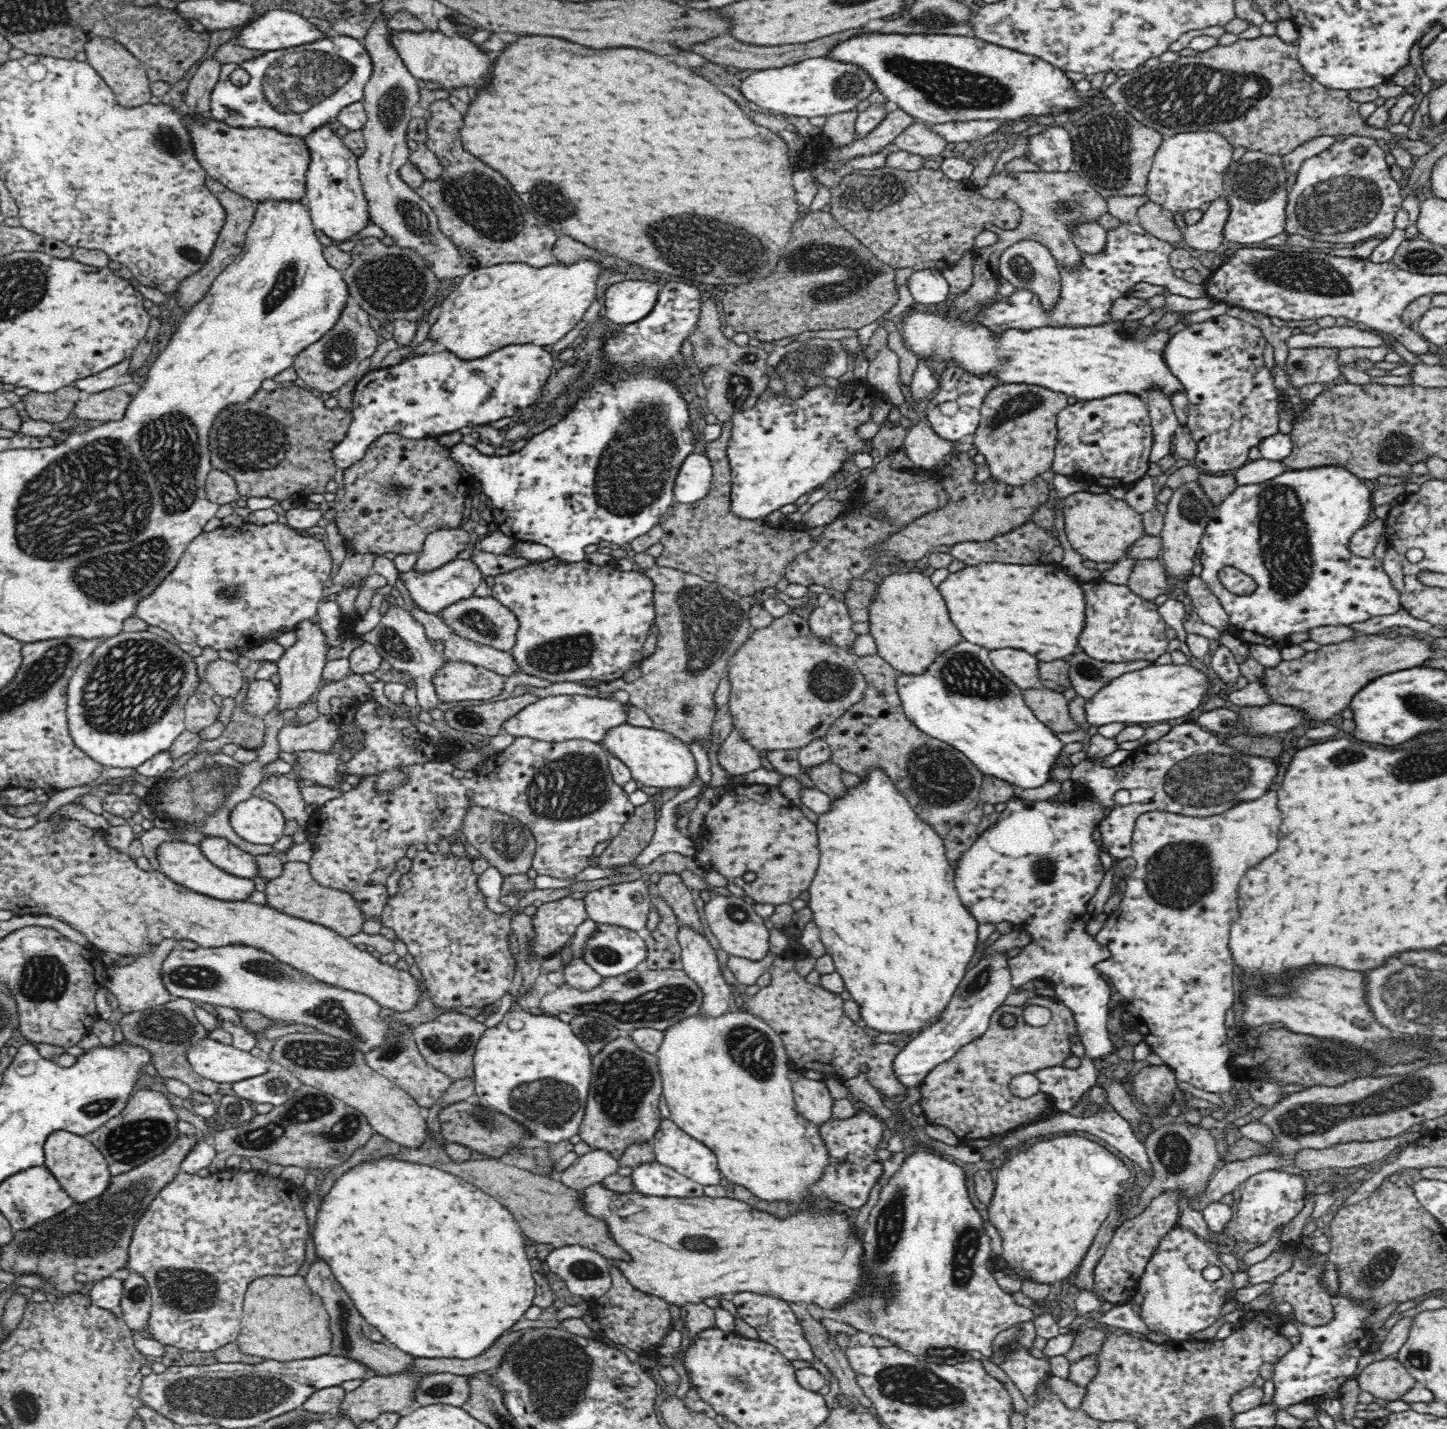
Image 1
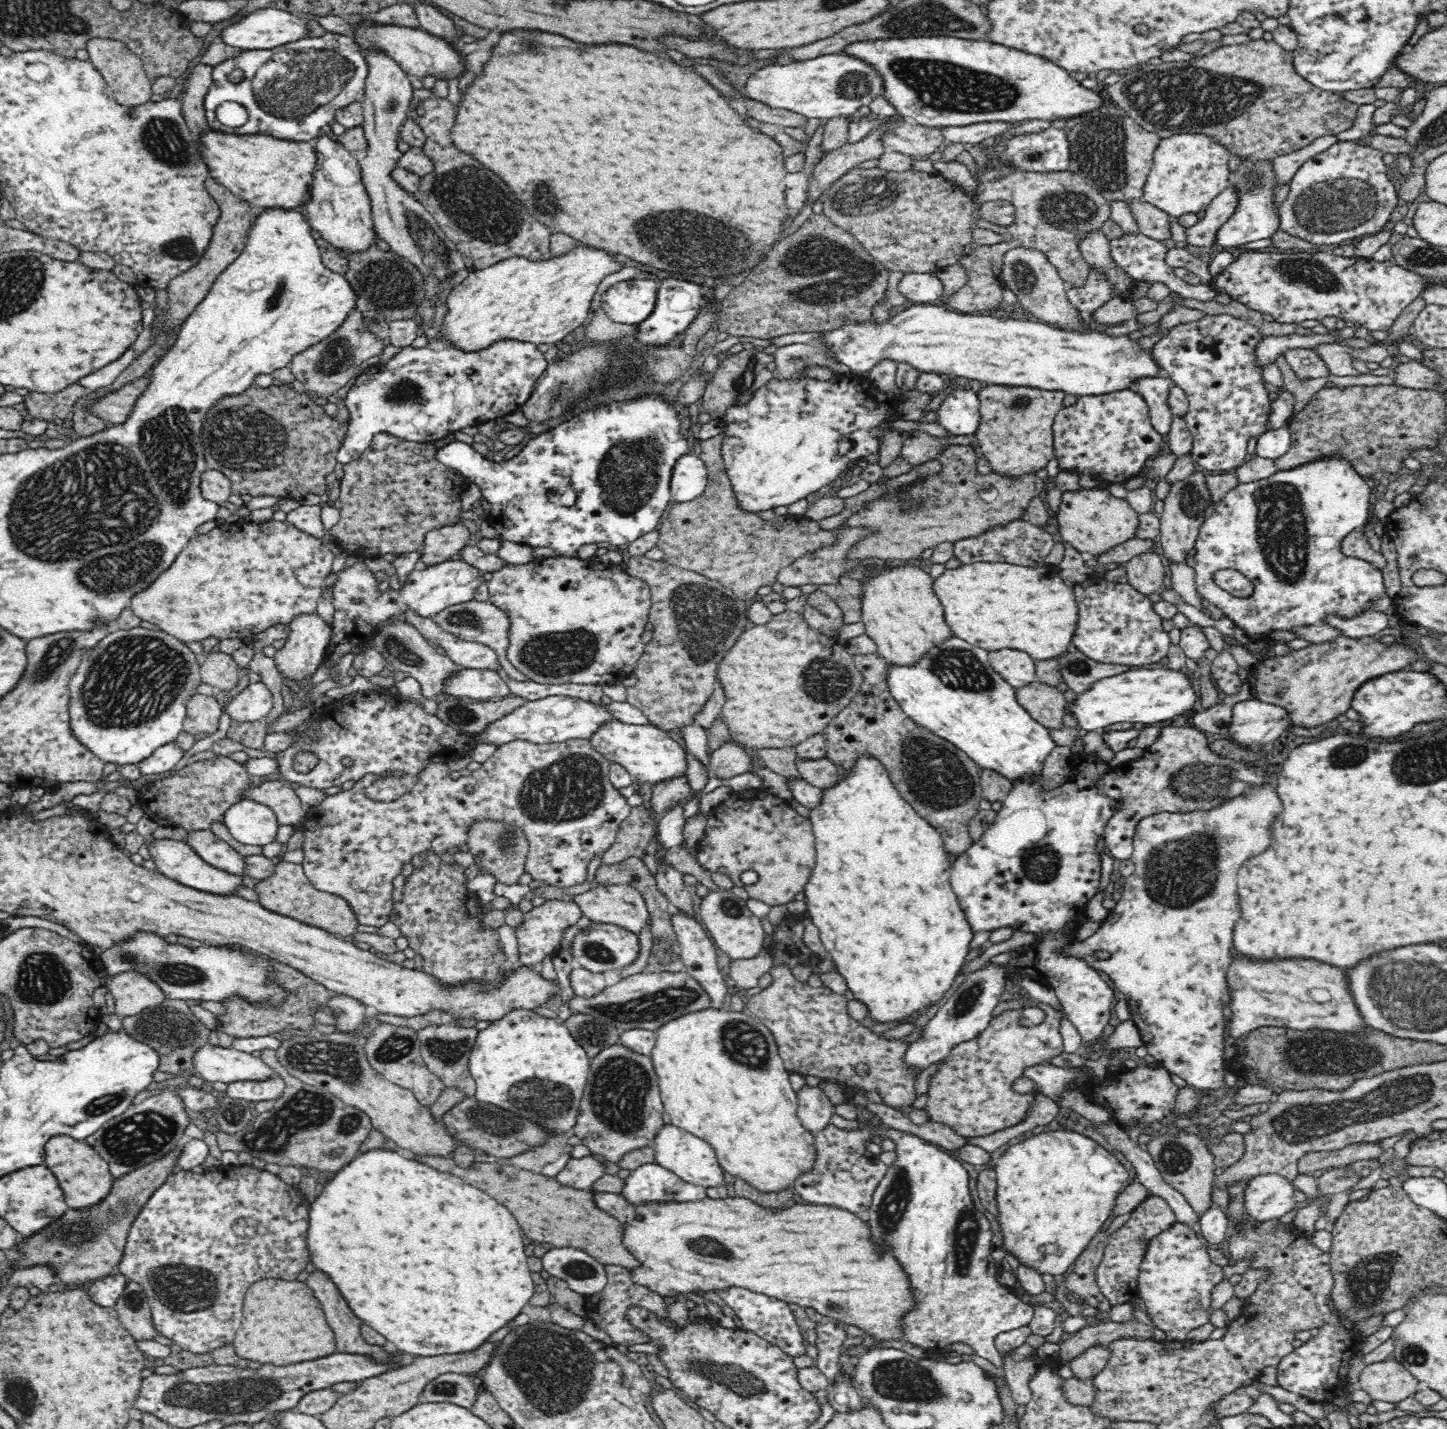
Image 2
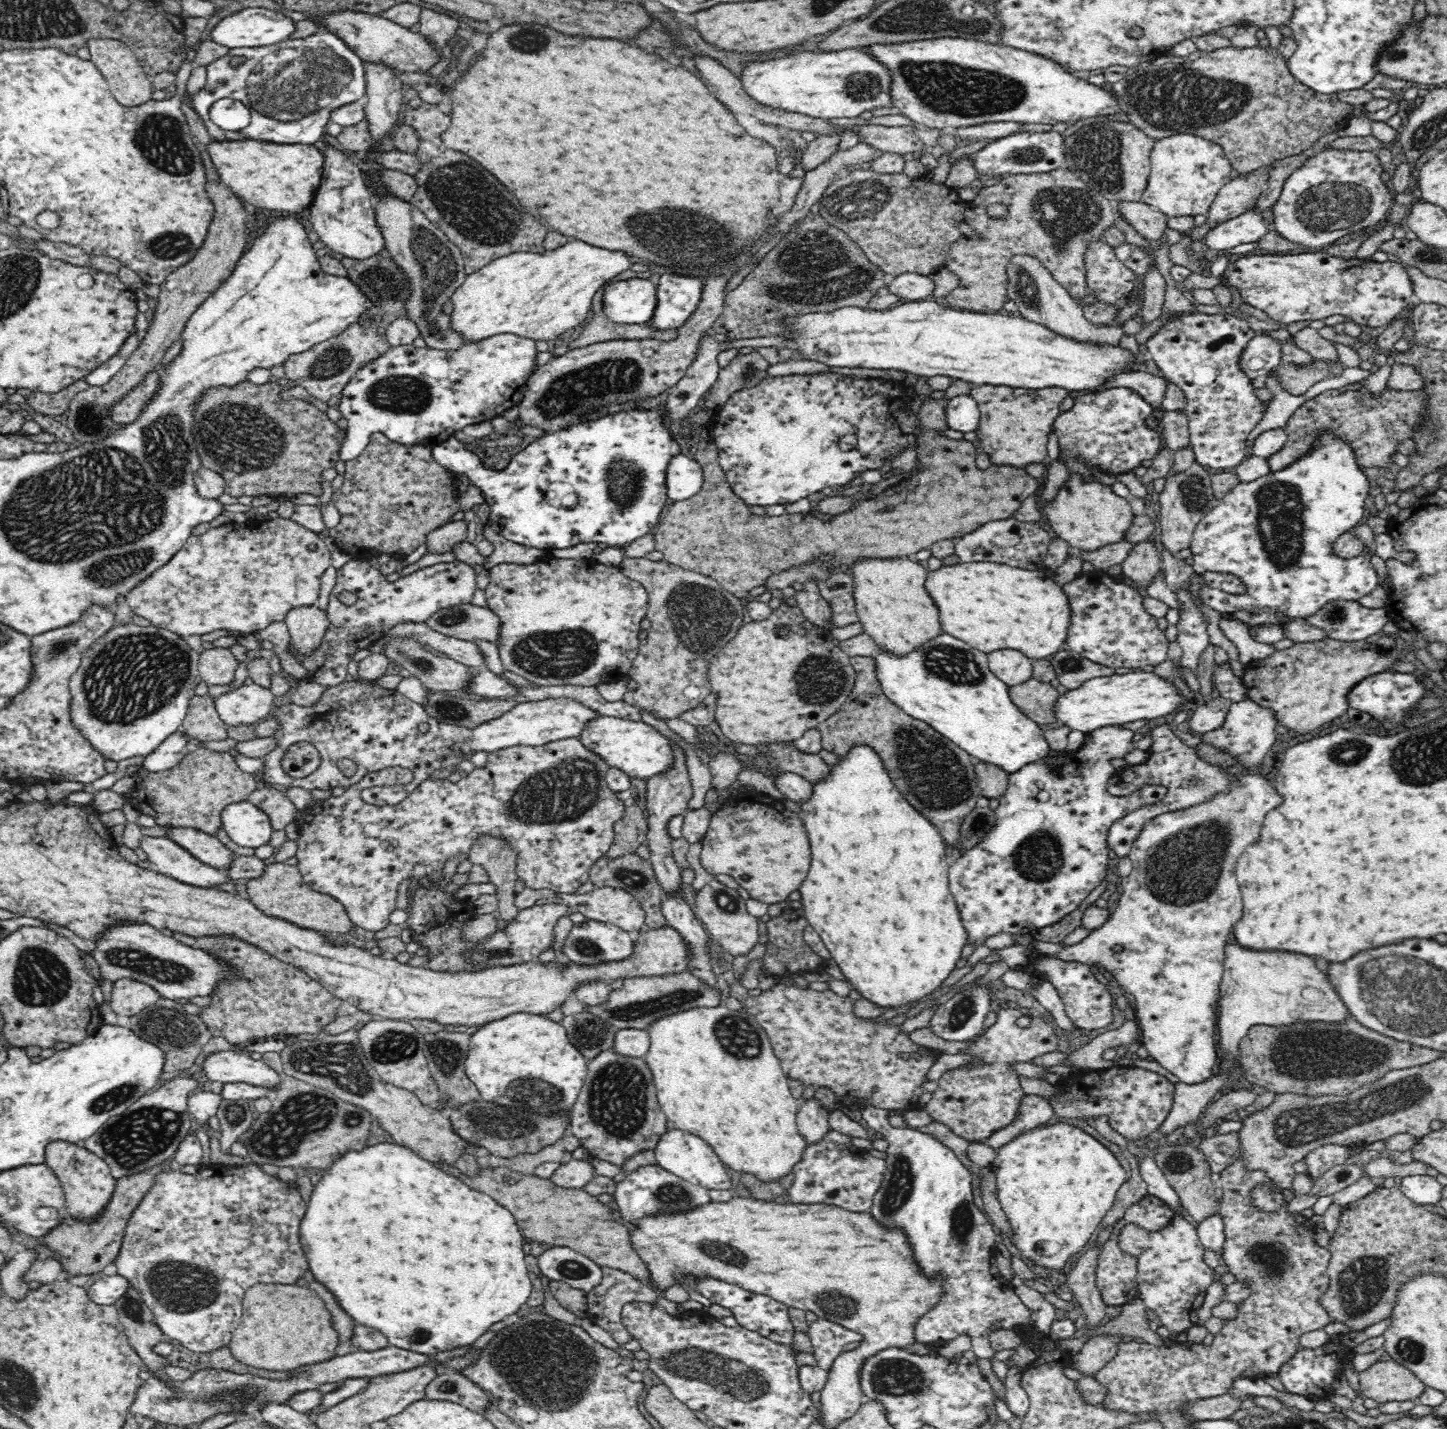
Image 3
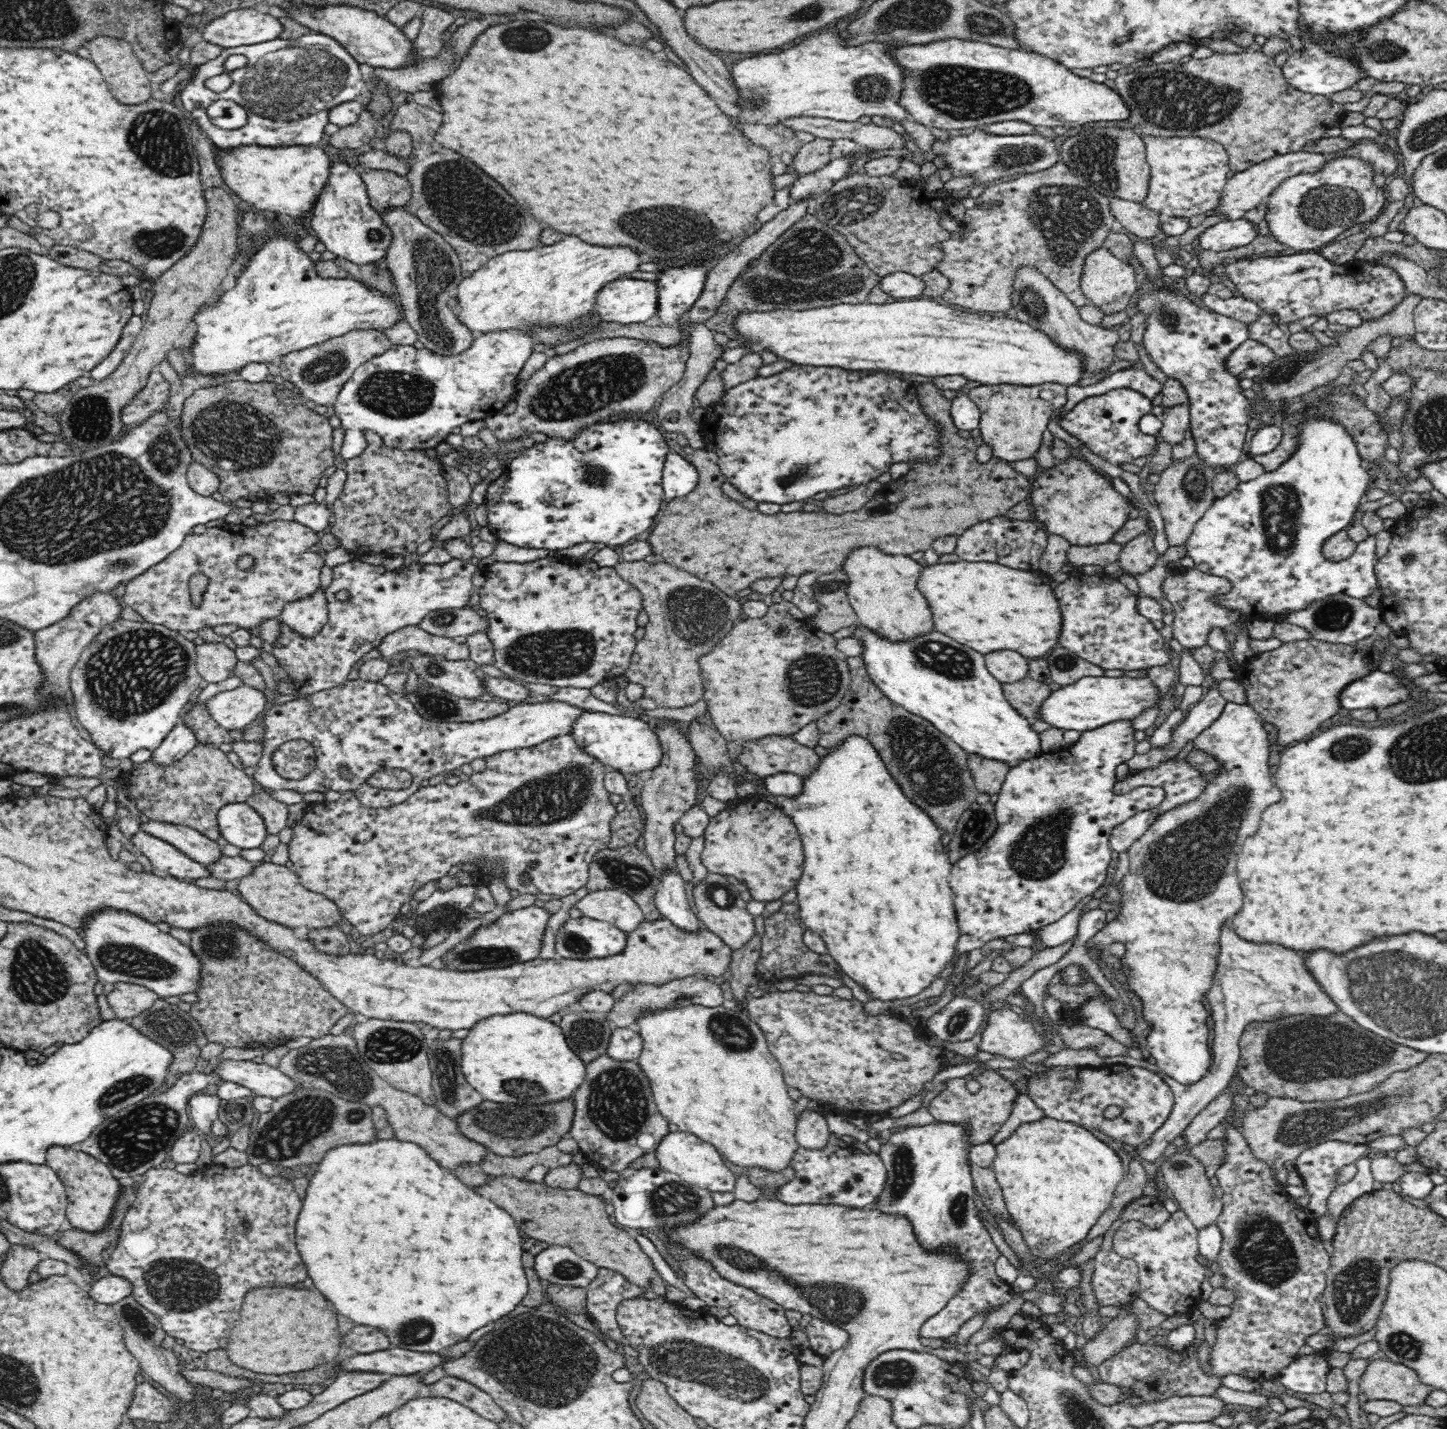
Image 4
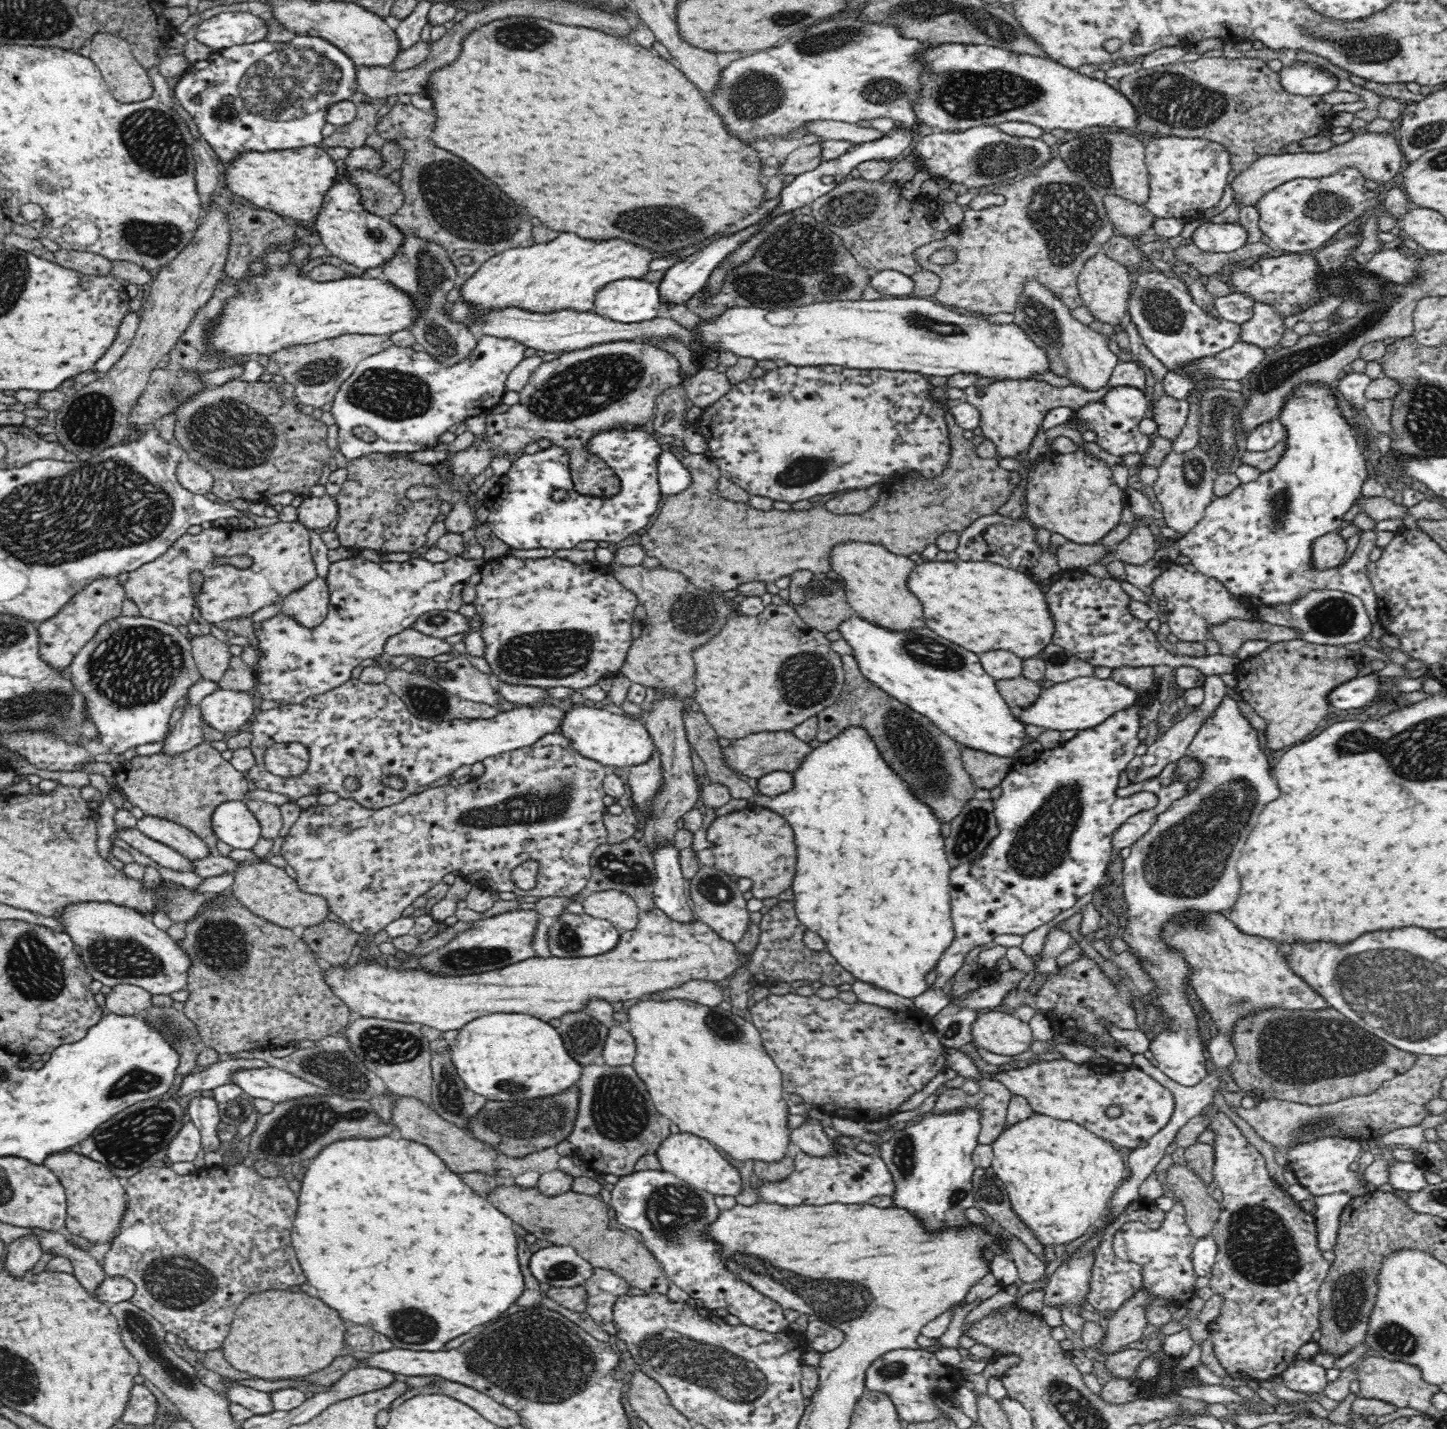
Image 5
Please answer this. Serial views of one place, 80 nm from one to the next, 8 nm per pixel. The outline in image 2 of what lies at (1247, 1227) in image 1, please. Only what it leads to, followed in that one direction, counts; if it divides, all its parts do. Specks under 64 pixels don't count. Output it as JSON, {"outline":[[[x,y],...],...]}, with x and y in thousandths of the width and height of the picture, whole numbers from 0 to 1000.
{"outline":[[[883,822],[866,824],[860,833],[861,848],[869,855],[885,852],[893,845],[901,845],[894,839],[894,829]]]}

